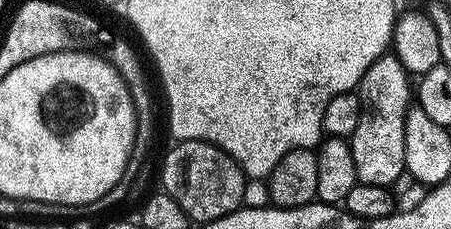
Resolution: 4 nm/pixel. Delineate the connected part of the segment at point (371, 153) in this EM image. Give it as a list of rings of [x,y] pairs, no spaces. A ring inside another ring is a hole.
[[[391,51],[377,58],[369,67],[369,71],[365,71],[365,75],[359,80],[357,92],[359,101],[363,104],[361,123],[349,139],[355,180],[358,184],[391,187],[399,176],[404,176],[406,163],[403,119],[409,108],[408,102],[413,97],[412,86],[411,89],[407,86],[407,80],[407,70]]]

